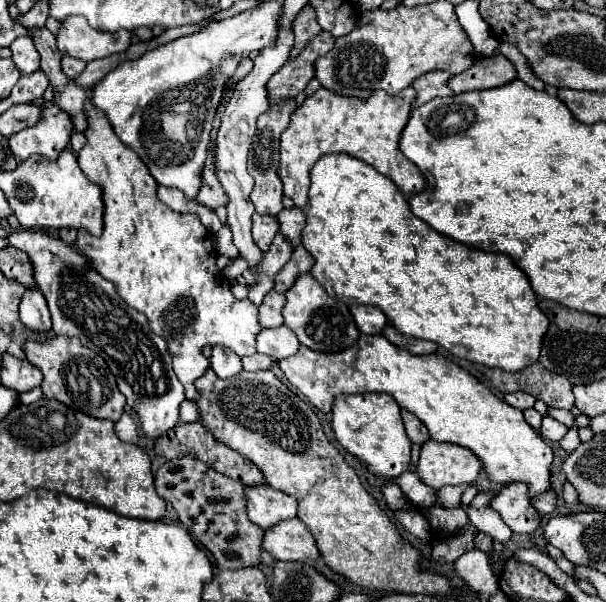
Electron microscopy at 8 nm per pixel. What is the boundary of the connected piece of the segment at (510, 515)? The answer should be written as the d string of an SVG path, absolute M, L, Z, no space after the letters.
M512 482L512 484L504 486L498 492L498 496L492 500L490 506L496 512L500 512L502 520L512 528L512 532L530 534L542 522L542 516L532 506L532 498L528 494L528 484L524 484L524 482Z

